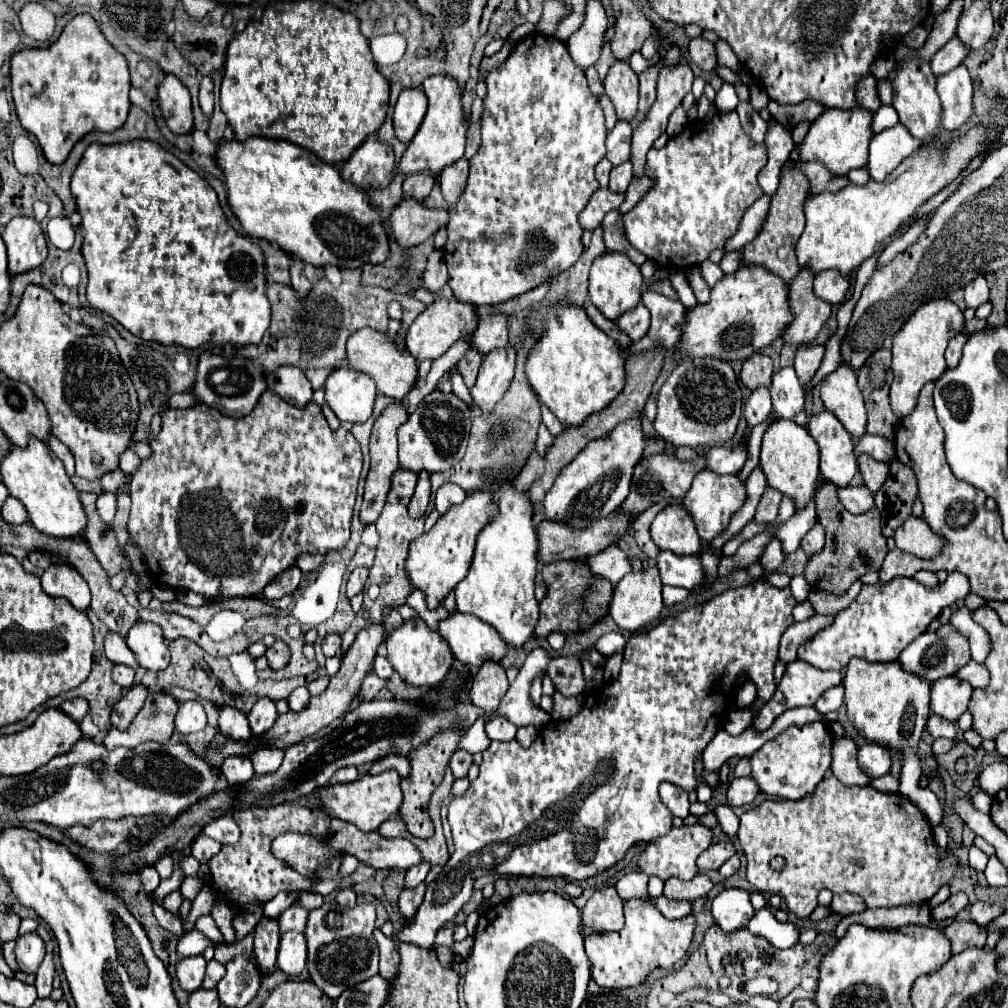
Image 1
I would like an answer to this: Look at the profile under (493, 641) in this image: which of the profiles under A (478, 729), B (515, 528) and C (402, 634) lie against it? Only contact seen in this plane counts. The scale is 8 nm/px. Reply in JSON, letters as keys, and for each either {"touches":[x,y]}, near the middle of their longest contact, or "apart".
{"A":"apart","B":{"touches":[485,622]},"C":{"touches":[448,645]}}

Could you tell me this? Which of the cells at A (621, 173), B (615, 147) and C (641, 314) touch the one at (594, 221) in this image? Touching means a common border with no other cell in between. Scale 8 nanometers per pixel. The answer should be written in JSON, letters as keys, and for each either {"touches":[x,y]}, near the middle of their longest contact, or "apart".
{"A":{"touches":[615,192]},"B":"apart","C":"apart"}

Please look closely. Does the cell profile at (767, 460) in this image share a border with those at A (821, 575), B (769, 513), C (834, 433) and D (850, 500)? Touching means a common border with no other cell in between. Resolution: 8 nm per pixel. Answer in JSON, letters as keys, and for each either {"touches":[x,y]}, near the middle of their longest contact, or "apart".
{"A":{"touches":[815,490]},"B":{"touches":[776,489]},"C":{"touches":[817,449]},"D":"apart"}

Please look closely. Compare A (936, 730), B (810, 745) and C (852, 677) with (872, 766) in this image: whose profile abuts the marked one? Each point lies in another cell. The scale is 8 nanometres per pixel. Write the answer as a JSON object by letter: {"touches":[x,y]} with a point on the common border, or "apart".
{"A":"apart","B":"apart","C":{"touches":[879,746]}}

